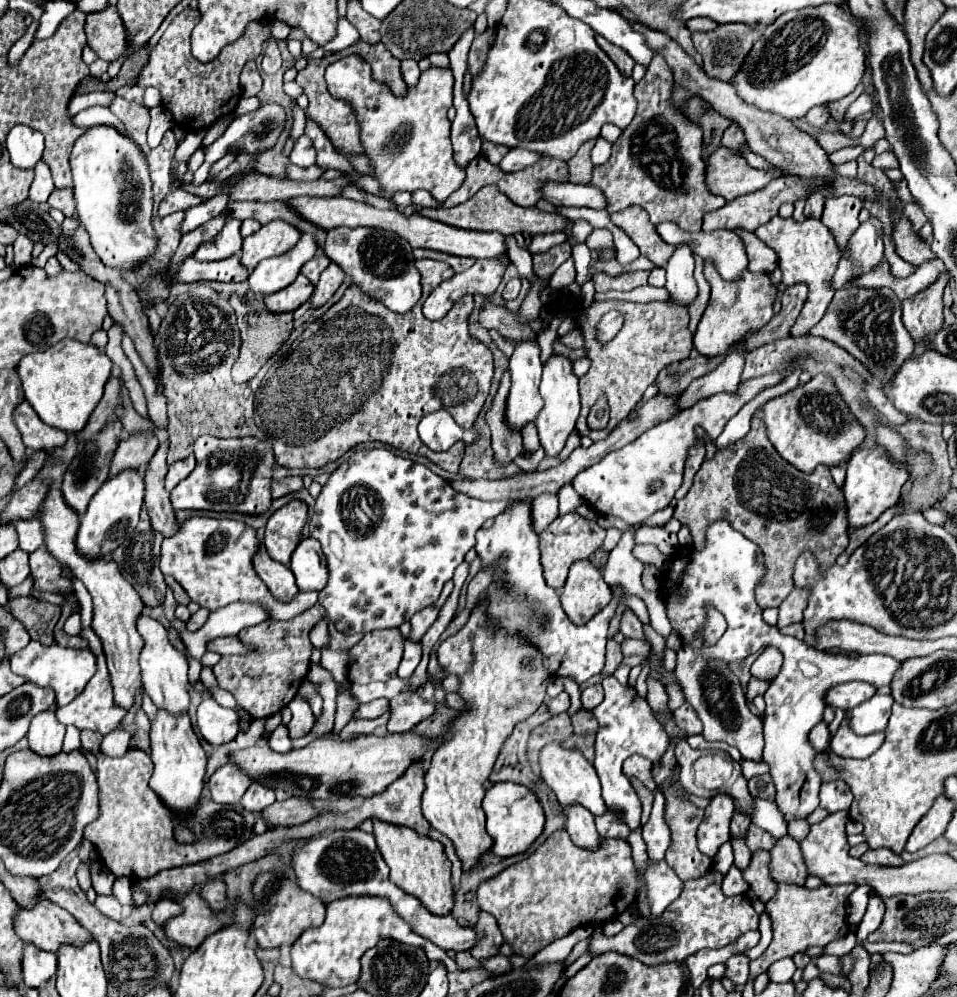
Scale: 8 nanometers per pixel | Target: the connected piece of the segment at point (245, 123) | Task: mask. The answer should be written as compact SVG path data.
M267 104L257 112L237 116L221 138L217 138L211 146L203 146L209 166L229 150L257 154L265 148L271 148L281 134L283 122L285 112L277 104Z

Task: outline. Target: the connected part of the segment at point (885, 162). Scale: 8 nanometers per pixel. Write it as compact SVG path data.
M891 150L883 152L883 154L877 154L875 160L873 160L873 166L881 168L881 170L887 170L887 168L899 168L899 162L895 158L895 154Z

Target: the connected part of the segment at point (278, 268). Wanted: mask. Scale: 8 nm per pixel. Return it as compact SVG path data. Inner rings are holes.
M303 234L295 248L291 248L283 258L267 258L267 262L261 262L247 278L251 292L269 296L277 290L287 288L299 274L301 266L311 260L317 254L315 238L309 234Z

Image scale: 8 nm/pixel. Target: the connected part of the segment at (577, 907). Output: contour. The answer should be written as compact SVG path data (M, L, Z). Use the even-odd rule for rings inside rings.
M565 830L553 832L529 858L507 866L491 880L483 882L477 890L477 900L481 910L493 914L497 918L499 930L503 934L503 940L513 948L517 956L531 958L541 948L549 946L557 938L563 938L571 934L579 926L603 926L611 920L615 920L619 914L623 914L629 906L639 904L639 894L643 888L643 880L647 886L647 900L651 906L651 914L659 916L679 894L683 888L683 882L671 870L671 866L665 864L665 860L653 862L647 860L647 866L643 872L635 868L631 844L627 840L619 838L601 838L597 850L583 850L581 846L575 846Z

